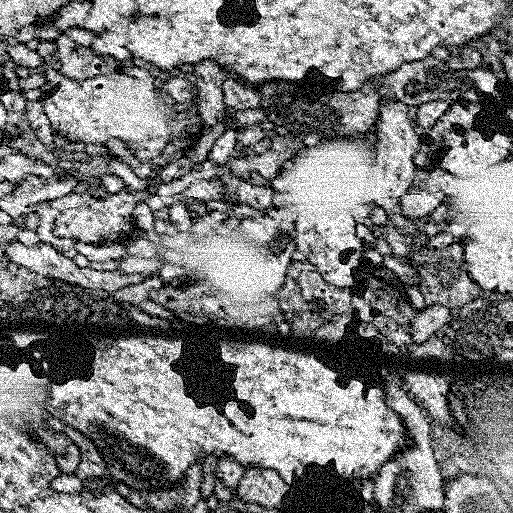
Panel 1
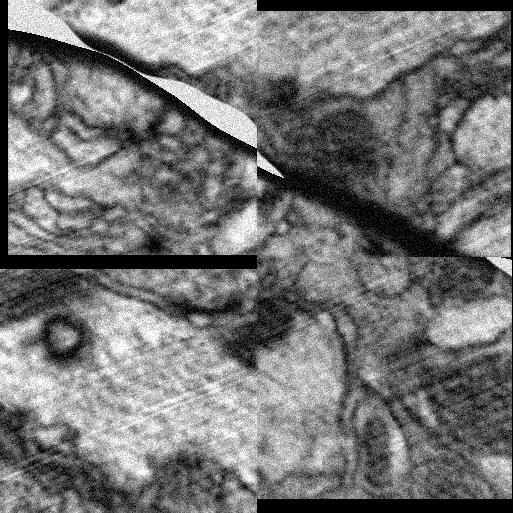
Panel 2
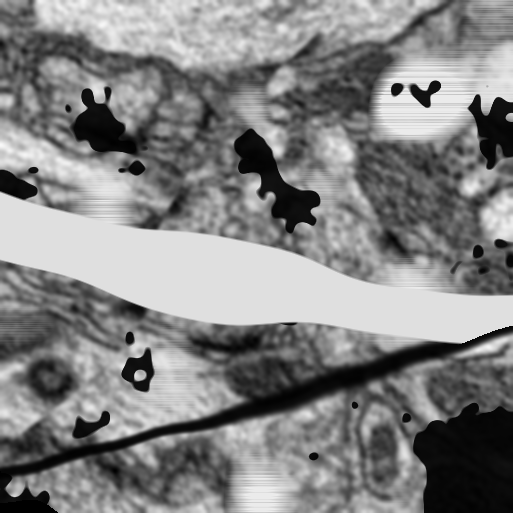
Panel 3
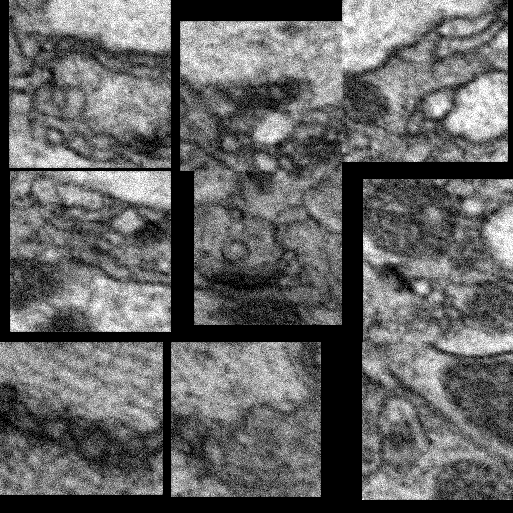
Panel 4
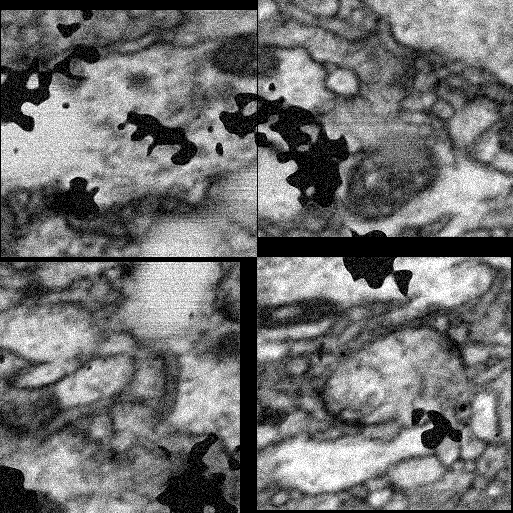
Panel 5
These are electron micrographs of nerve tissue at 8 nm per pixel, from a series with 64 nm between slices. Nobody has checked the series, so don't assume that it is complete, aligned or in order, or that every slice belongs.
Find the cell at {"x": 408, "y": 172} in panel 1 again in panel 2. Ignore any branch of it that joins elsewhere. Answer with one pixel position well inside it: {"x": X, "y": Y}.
{"x": 421, "y": 90}

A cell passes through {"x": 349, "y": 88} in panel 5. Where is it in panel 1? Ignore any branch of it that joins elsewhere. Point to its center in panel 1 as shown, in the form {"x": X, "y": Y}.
{"x": 428, "y": 115}

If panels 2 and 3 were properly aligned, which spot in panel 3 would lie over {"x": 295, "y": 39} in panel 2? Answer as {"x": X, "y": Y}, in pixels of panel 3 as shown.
{"x": 284, "y": 32}

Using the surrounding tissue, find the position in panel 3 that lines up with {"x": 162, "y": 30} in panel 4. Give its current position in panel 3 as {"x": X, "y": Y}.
{"x": 146, "y": 38}

